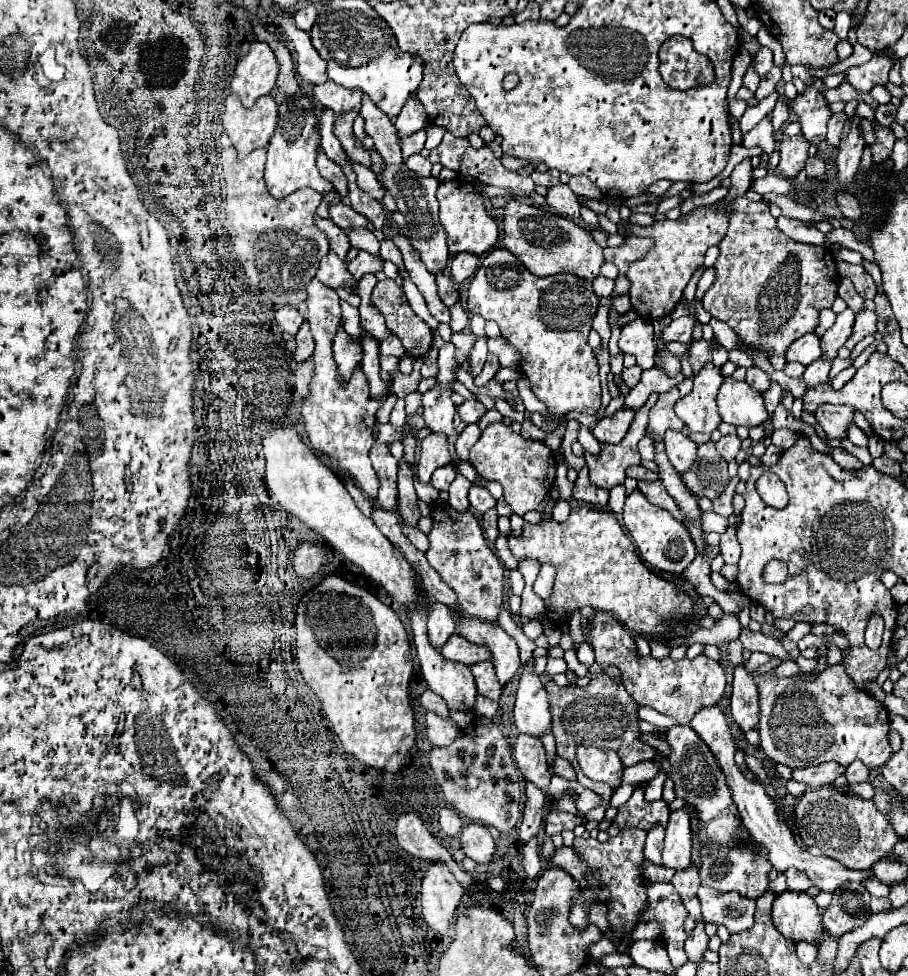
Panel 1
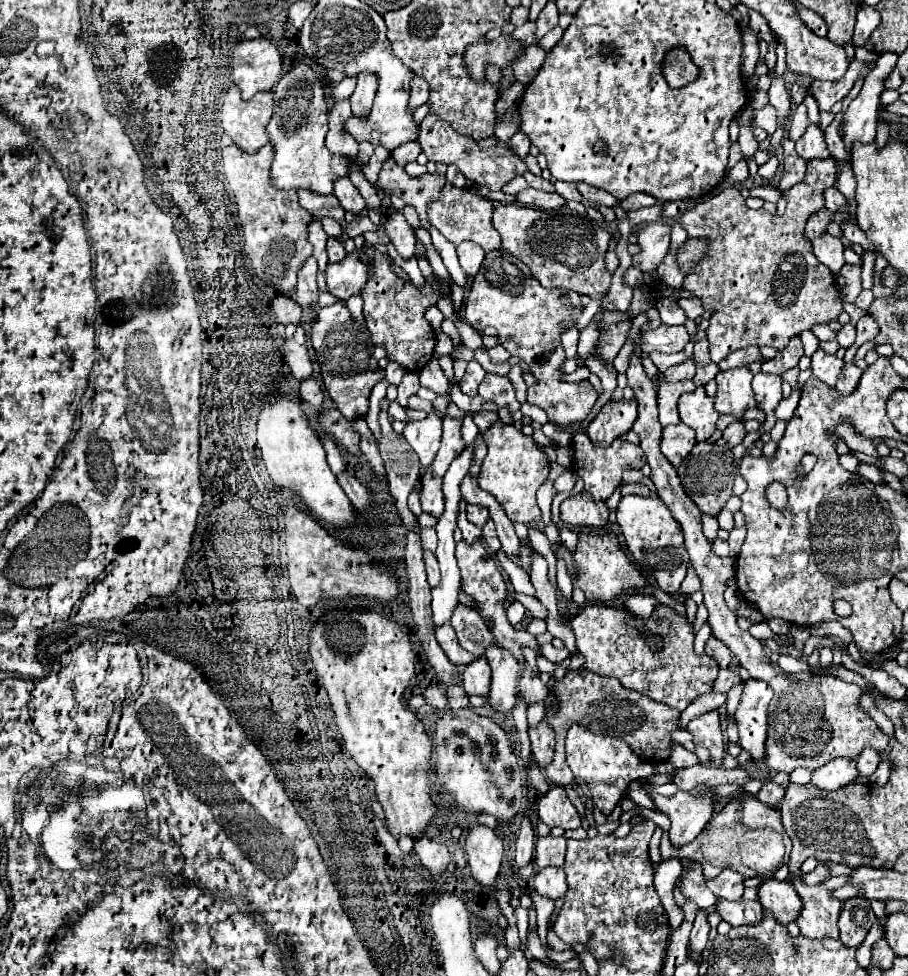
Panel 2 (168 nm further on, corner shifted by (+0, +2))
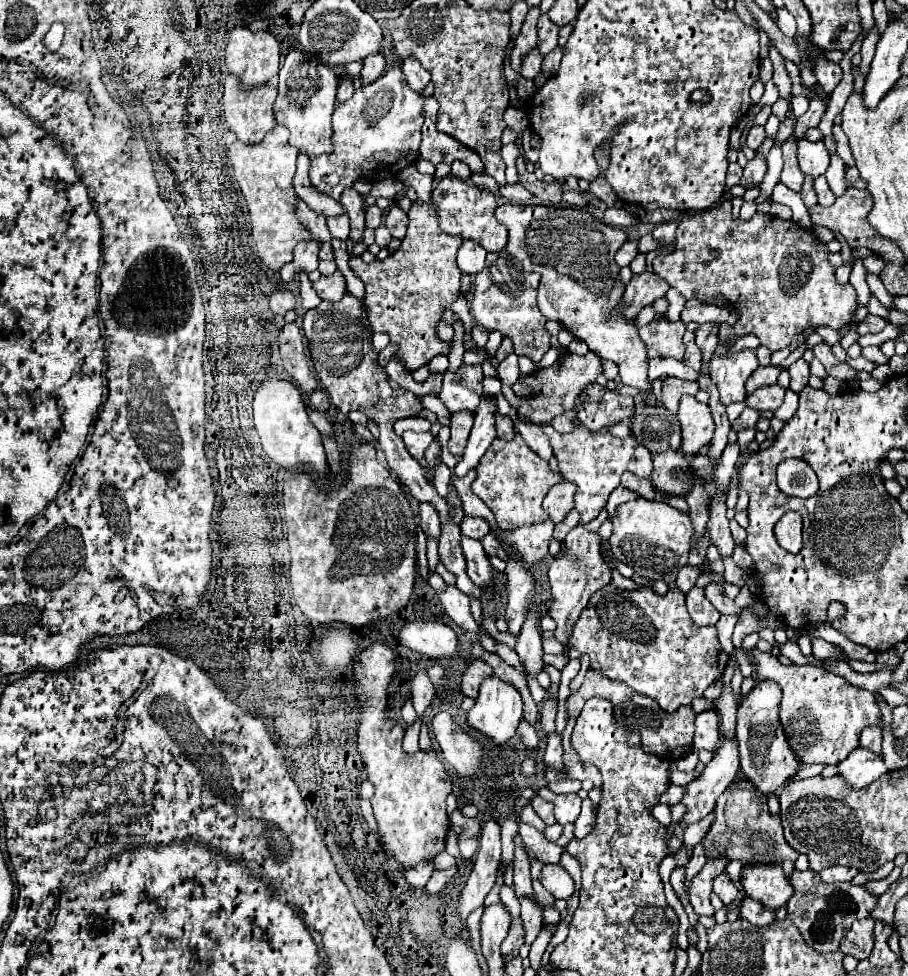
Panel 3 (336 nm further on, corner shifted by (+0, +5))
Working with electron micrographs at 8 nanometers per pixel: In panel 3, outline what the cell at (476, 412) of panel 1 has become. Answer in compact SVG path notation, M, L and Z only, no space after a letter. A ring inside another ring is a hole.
M500 412L494 414L494 420L496 420L496 434L498 434L498 438L504 438L504 440L512 438L512 434L514 434L512 420L508 416L502 416Z

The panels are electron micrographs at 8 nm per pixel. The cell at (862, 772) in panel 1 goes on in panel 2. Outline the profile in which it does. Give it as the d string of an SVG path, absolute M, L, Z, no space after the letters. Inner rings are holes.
M866 747L860 755L858 755L858 771L864 775L864 777L870 777L874 771L876 771L876 767L878 767L878 763L882 761L882 757L872 749L872 747Z

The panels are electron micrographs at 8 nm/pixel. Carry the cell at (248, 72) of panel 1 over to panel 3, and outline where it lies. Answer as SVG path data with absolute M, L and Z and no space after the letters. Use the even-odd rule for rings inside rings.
M236 26L230 32L225 49L226 67L234 76L240 78L240 86L250 90L268 84L280 68L280 46L270 32L250 32L247 26Z

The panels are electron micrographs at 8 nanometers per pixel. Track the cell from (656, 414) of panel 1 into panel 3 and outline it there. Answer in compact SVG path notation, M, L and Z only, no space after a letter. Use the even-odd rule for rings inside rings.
M666 378L662 382L662 406L666 410L670 410L672 414L678 412L678 402L684 394L690 394L694 396L698 392L698 386L696 382L690 382L690 380L680 380L680 378Z

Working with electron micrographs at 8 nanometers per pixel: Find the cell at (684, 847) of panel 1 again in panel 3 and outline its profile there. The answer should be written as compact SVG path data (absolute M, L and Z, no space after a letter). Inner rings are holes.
M724 740L724 744L714 752L714 758L706 764L704 772L686 784L686 794L682 804L686 806L686 814L680 818L682 824L694 824L706 818L714 806L718 796L730 786L740 768L736 740Z

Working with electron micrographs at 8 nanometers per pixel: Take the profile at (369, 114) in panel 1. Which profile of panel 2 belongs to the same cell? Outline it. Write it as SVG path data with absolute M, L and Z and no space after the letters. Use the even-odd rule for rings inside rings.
M358 73L356 79L358 79L356 91L350 97L352 113L356 117L366 117L368 109L372 107L376 89L378 89L378 77L376 77L376 73Z

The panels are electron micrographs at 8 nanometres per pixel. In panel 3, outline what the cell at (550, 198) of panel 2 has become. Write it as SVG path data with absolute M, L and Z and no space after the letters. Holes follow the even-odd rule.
M506 184L504 188L500 188L500 194L512 204L530 204L534 198L522 184Z

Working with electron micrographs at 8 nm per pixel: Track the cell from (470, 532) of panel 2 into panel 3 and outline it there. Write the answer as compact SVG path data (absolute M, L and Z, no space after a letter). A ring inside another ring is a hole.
M462 536L462 550L468 562L468 576L472 578L472 582L476 582L480 588L484 588L484 582L494 584L494 572L482 544L476 538Z

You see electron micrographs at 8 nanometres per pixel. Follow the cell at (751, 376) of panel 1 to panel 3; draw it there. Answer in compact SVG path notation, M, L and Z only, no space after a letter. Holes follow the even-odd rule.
M770 384L770 386L762 386L758 390L754 390L748 398L746 398L746 404L758 412L764 412L764 410L770 410L774 412L782 400L784 400L784 388L778 386L778 384Z

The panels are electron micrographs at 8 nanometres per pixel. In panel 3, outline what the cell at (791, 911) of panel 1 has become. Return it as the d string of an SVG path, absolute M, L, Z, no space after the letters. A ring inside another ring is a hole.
M780 864L744 866L742 884L748 898L758 900L768 910L778 910L786 906L788 898L794 894L792 882L786 878Z

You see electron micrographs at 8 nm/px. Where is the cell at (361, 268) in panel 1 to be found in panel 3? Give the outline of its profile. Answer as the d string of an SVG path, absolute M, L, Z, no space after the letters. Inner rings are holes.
M336 270L330 276L322 276L318 282L314 282L314 290L322 300L336 302L346 294L346 280L340 270Z

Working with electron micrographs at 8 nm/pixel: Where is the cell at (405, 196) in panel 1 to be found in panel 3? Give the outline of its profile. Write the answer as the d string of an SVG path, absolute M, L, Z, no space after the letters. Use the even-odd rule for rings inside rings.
M342 80L342 82L340 82L340 86L338 86L338 96L336 96L336 100L342 104L342 102L350 100L350 98L352 98L352 94L354 94L352 80Z

